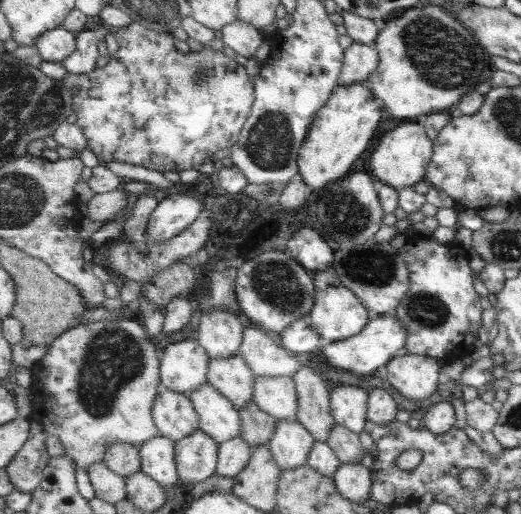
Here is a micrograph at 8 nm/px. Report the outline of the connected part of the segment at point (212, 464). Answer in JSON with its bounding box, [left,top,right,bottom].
[175,429,220,483]

